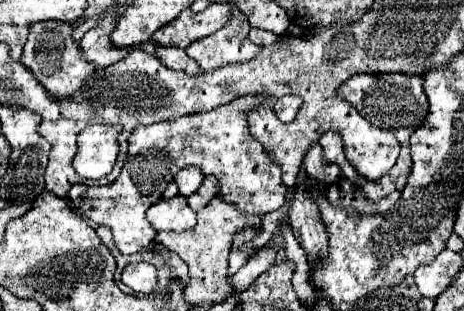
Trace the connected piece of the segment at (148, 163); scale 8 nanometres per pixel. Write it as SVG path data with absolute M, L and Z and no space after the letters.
M243 95L219 105L207 113L191 113L171 121L139 125L129 137L127 161L121 175L111 185L75 185L69 199L81 215L93 223L107 225L113 231L115 245L121 253L131 255L155 239L155 229L147 223L145 211L161 199L165 187L173 181L177 169L199 167L205 175L215 175L221 183L219 195L251 215L265 215L285 203L287 187L281 181L281 169L265 147L247 131L247 111L255 105L269 105L281 121L293 121L303 99L299 95Z

